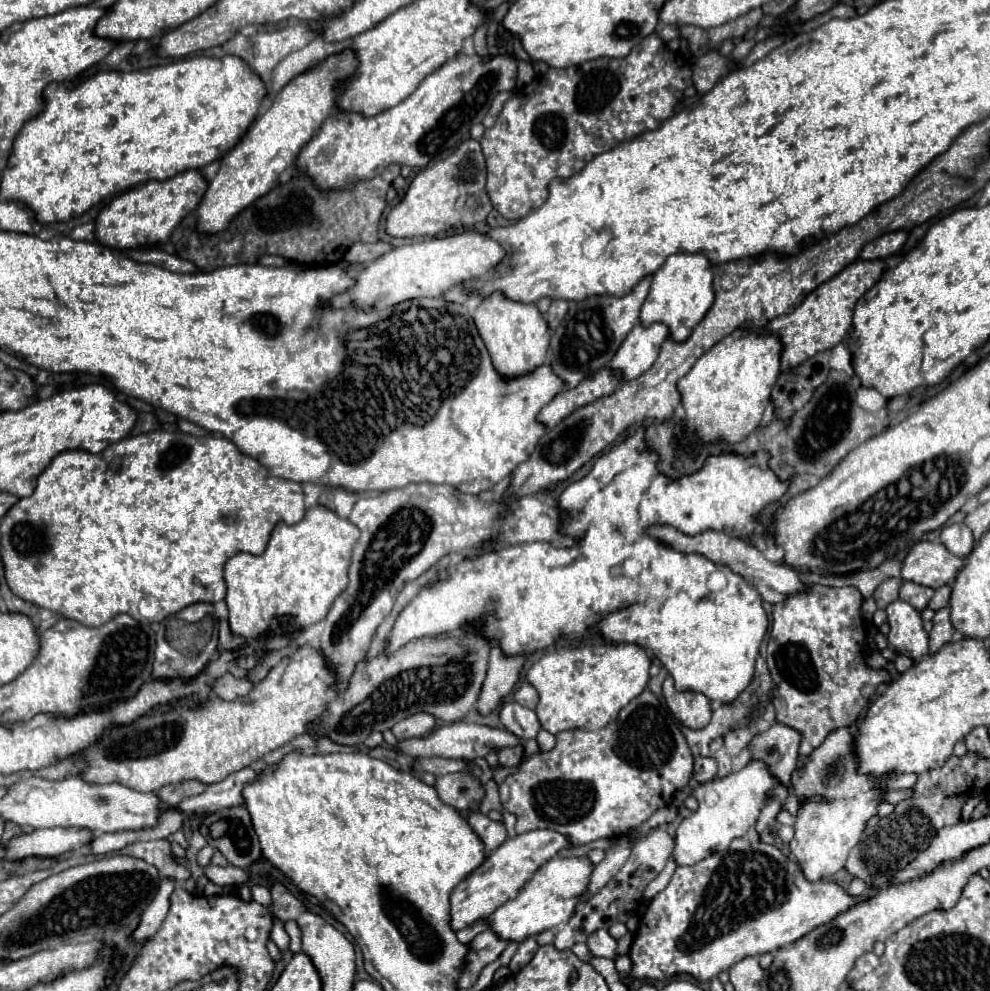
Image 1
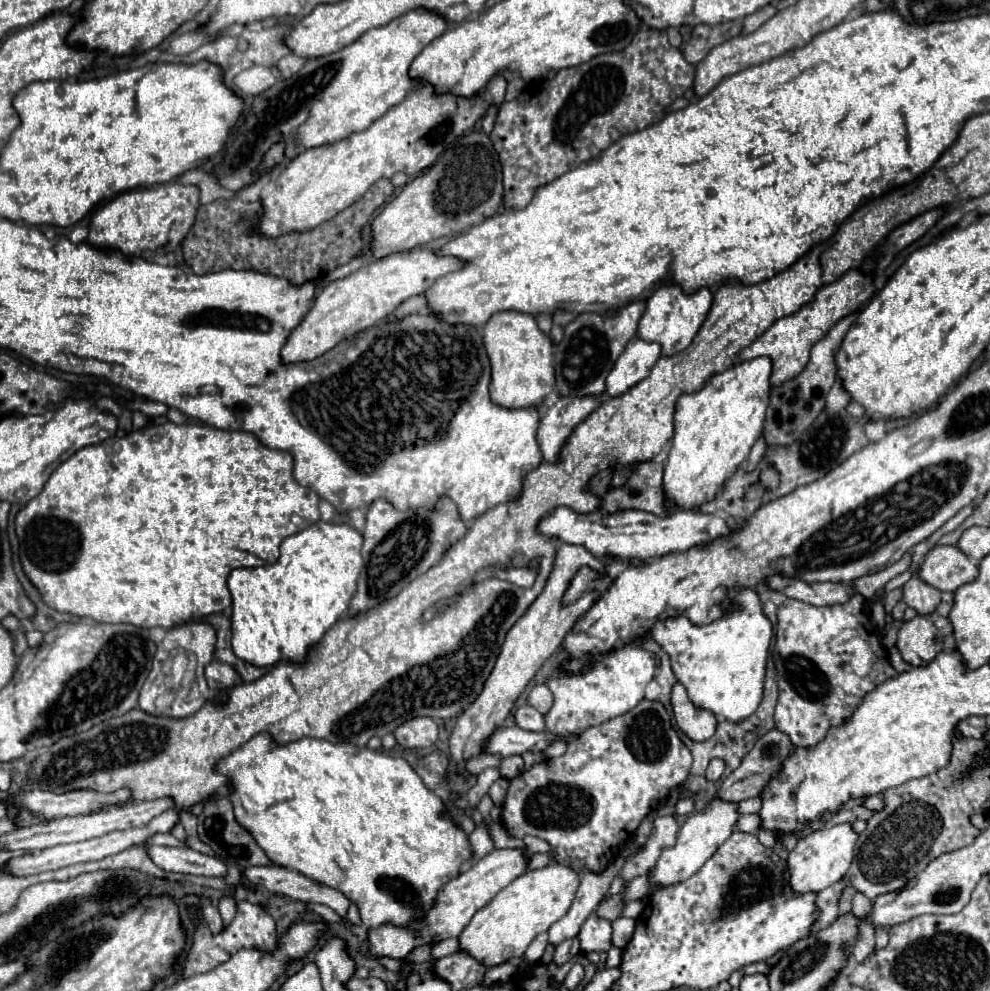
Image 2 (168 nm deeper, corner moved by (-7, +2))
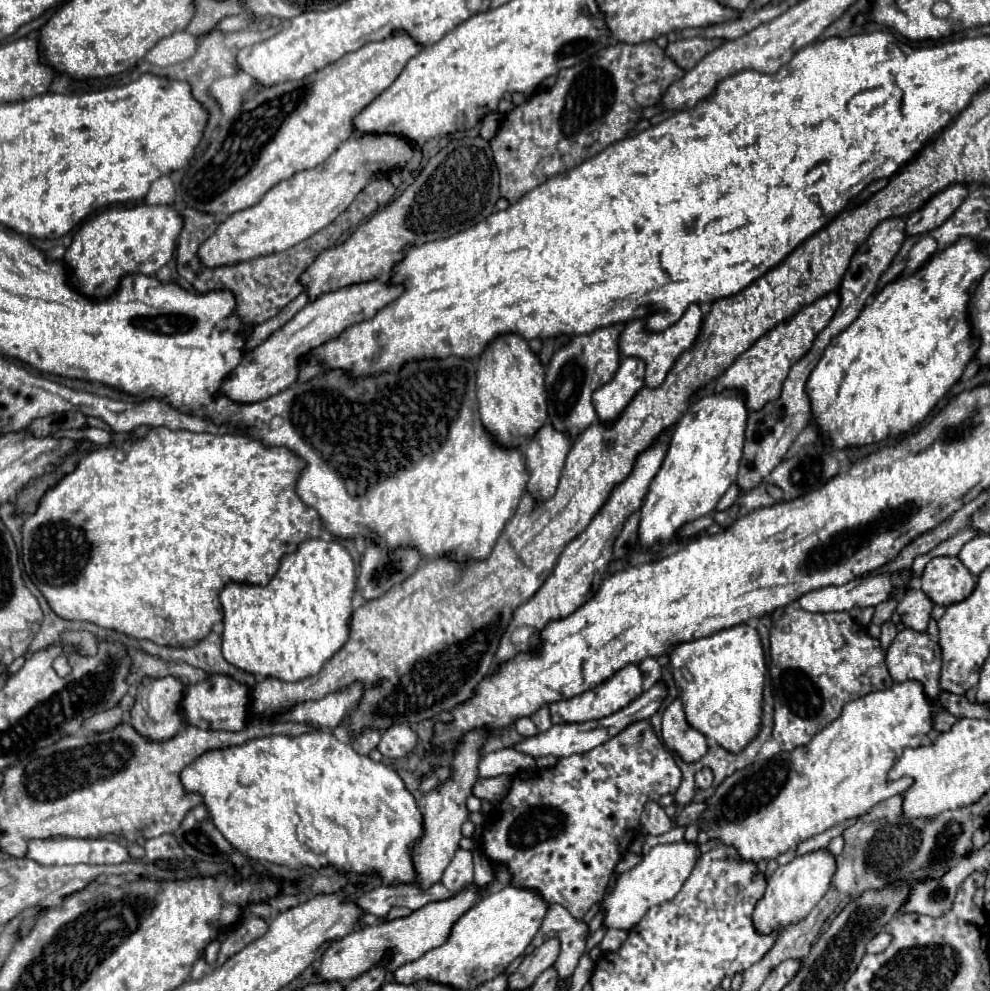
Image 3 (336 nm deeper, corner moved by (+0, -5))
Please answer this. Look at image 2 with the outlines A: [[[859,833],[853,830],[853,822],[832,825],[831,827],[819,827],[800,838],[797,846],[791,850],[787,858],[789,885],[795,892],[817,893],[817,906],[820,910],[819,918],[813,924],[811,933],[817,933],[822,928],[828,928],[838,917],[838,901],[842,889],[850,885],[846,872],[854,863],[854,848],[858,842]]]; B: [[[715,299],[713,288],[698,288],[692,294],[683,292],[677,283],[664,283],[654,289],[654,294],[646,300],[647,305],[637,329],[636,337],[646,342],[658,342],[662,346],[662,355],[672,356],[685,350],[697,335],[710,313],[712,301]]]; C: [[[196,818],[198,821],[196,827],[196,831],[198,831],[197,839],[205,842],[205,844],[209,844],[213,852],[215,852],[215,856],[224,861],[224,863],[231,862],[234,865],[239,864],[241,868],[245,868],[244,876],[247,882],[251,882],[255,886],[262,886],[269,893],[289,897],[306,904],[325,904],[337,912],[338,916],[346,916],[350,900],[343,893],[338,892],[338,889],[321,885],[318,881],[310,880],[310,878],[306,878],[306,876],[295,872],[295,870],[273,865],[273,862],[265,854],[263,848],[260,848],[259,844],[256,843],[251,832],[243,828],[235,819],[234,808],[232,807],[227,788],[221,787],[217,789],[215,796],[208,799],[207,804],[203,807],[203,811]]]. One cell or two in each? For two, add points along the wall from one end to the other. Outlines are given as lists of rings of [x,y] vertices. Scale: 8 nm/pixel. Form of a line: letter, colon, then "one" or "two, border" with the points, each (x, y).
A: two, border (845, 876), (831, 885), (817, 893)
B: one
C: two, border (272, 865), (255, 865), (245, 869)

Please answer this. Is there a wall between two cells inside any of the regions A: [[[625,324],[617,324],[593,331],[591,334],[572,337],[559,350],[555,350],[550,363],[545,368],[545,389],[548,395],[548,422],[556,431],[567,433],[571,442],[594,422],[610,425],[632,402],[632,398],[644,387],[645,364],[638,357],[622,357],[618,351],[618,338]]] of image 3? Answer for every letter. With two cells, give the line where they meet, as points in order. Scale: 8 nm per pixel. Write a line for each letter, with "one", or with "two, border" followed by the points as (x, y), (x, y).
A: two, border (622, 357), (611, 378), (598, 386), (591, 396), (591, 404), (597, 421)

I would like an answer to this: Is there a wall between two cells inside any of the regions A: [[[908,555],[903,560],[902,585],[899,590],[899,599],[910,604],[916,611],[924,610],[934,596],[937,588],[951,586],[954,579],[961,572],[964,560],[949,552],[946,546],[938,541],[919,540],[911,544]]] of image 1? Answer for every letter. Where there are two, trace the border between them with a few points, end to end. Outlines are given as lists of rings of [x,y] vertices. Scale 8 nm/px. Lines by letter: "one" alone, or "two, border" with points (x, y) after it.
A: two, border (903, 581), (915, 581), (933, 590)

